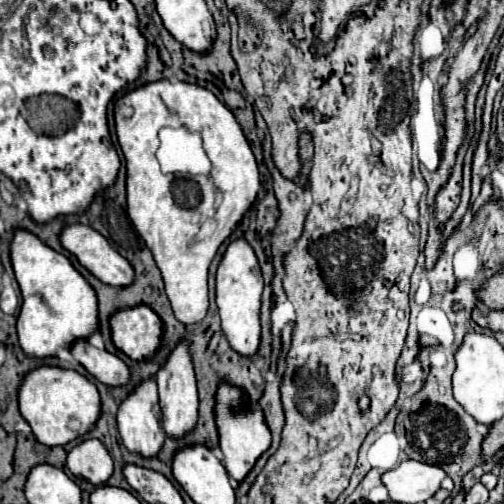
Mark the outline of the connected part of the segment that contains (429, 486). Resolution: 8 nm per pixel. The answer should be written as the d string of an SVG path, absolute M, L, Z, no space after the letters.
M406 459L396 469L386 471L380 479L396 503L418 503L440 489L446 473L438 465Z

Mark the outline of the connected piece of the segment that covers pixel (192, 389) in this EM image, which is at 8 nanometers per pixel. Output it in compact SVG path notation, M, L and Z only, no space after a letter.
M180 339L178 345L170 351L168 359L156 373L158 393L160 393L160 407L162 407L162 423L166 429L166 435L170 437L182 437L186 431L190 431L196 425L198 419L198 393L196 393L196 375L194 365L190 357L190 345L186 339Z

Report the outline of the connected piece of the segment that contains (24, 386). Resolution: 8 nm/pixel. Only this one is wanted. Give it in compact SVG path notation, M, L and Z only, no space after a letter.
M42 365L24 375L18 387L18 407L32 427L34 437L48 447L66 445L68 441L92 429L100 415L100 395L96 385L74 369Z

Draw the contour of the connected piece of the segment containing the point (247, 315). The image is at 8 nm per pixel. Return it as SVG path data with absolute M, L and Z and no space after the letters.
M236 239L228 245L216 273L216 305L222 319L222 331L234 351L244 357L252 357L260 345L260 297L262 297L262 273L252 247L244 239Z

